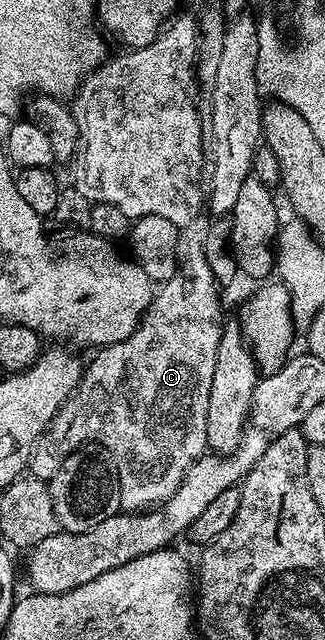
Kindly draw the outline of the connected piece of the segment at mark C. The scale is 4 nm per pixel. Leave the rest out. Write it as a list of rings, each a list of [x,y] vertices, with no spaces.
[[[203,215],[194,217],[180,228],[175,273],[154,290],[151,306],[143,313],[139,326],[124,341],[94,350],[95,358],[86,362],[79,384],[72,389],[71,396],[63,402],[55,418],[48,423],[47,430],[31,448],[29,469],[34,476],[50,482],[53,474],[65,463],[67,454],[94,443],[115,466],[122,508],[146,511],[170,501],[190,465],[205,453],[209,391],[213,391],[213,367],[217,367],[217,347],[225,328],[223,305],[219,302],[220,286],[205,259],[205,235],[210,230],[211,221]]]

